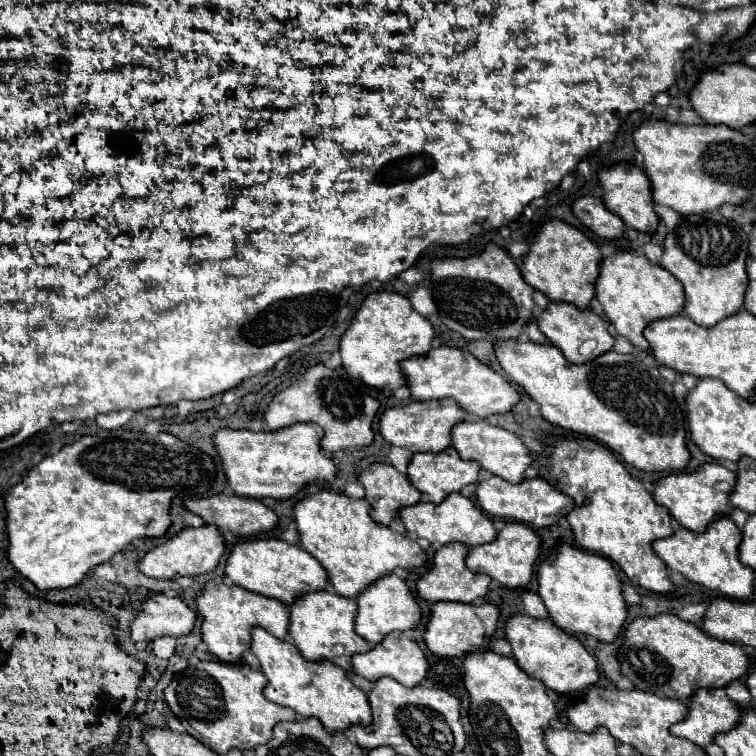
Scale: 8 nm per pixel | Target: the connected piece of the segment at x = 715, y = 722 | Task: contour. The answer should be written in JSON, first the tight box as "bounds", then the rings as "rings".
{"bounds":[670,688,740,748],"rings":[[[698,688],[686,706],[686,718],[672,724],[670,732],[702,748],[706,748],[718,732],[734,728],[740,720],[740,706],[726,696],[724,688]]]}

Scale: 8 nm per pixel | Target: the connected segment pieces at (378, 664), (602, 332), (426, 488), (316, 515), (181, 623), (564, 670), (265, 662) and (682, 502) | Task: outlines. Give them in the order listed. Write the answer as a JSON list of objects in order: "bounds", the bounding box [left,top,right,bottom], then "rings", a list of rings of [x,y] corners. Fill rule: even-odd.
[{"bounds":[352,632,428,688],"rings":[[[390,632],[380,644],[376,644],[370,652],[364,652],[364,654],[354,654],[352,656],[352,670],[360,676],[364,676],[366,680],[372,680],[376,682],[378,678],[382,676],[390,676],[394,678],[396,682],[404,684],[406,688],[412,688],[412,686],[418,686],[422,682],[422,678],[426,676],[428,672],[428,662],[426,662],[426,656],[424,652],[420,650],[420,646],[406,638],[404,634],[400,632]]]},{"bounds":[536,302,614,364],"rings":[[[550,302],[544,310],[542,310],[542,314],[536,318],[536,324],[538,324],[538,328],[540,328],[540,332],[552,342],[552,344],[556,344],[556,348],[560,348],[562,352],[564,352],[564,356],[568,358],[568,360],[572,360],[574,364],[584,364],[586,360],[592,360],[592,358],[596,358],[596,356],[600,356],[600,352],[608,352],[608,350],[612,350],[612,346],[614,346],[614,338],[612,338],[612,334],[608,332],[608,326],[606,326],[606,322],[598,316],[598,314],[594,314],[592,310],[580,310],[578,306],[574,306],[574,304],[568,304],[568,302]],[[588,342],[592,342],[594,344],[594,348],[584,348]]]},{"bounds":[406,448,480,504],"rings":[[[446,448],[444,452],[438,452],[438,454],[428,454],[428,452],[414,454],[408,464],[406,476],[428,502],[440,504],[450,492],[458,492],[462,486],[478,482],[478,472],[480,472],[480,464],[472,460],[462,460],[454,448]]]},{"bounds":[294,490,426,596],"rings":[[[320,490],[316,494],[310,494],[294,504],[294,520],[298,526],[300,534],[300,546],[310,552],[328,572],[328,582],[334,588],[336,594],[340,596],[358,596],[368,584],[372,584],[376,578],[392,572],[396,566],[398,568],[418,568],[426,562],[426,552],[410,538],[406,538],[400,532],[394,532],[390,526],[378,524],[370,518],[368,514],[370,504],[362,500],[352,500],[346,494],[332,492],[332,490]]]},{"bounds":[130,594,196,642],"rings":[[[152,594],[142,602],[140,612],[130,624],[130,638],[134,642],[138,640],[154,640],[162,636],[184,636],[192,630],[196,620],[196,614],[176,596],[166,596],[166,594]]]},{"bounds":[504,614,598,694],"rings":[[[514,614],[504,626],[506,640],[512,646],[512,654],[522,670],[532,678],[542,680],[550,690],[568,694],[582,692],[598,680],[594,656],[568,632],[558,628],[550,618],[534,618],[528,614]]]},{"bounds":[250,626,372,732],"rings":[[[260,626],[252,628],[250,650],[258,658],[260,670],[268,680],[264,688],[264,696],[268,700],[292,708],[302,718],[308,718],[308,716],[320,718],[320,722],[330,732],[344,730],[352,724],[366,726],[368,722],[372,722],[370,704],[368,704],[366,694],[352,684],[352,680],[346,676],[344,670],[340,670],[340,666],[330,664],[328,660],[320,660],[320,662],[304,660],[304,656],[300,656],[294,644],[272,636]]]},{"bounds":[652,462,736,532],"rings":[[[718,462],[700,464],[694,472],[674,472],[666,478],[658,478],[654,482],[652,498],[656,504],[670,510],[670,516],[688,530],[702,532],[716,514],[730,514],[732,506],[728,504],[728,496],[736,484],[736,474],[724,468]]]}]

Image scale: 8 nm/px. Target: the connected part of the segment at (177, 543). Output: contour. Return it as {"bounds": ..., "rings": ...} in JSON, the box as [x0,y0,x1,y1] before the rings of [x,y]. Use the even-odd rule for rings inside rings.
{"bounds":[138,526,224,578],"rings":[[[216,526],[184,528],[166,542],[150,548],[142,558],[138,558],[138,570],[152,578],[174,578],[174,576],[198,576],[212,572],[224,554],[224,538]]]}

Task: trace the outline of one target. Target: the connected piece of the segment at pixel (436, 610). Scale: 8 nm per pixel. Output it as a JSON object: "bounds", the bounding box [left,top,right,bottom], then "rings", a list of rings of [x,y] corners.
{"bounds":[424,602,498,658],"rings":[[[436,602],[430,608],[430,618],[426,622],[424,630],[424,642],[428,650],[442,658],[462,656],[466,652],[484,650],[488,646],[490,636],[496,632],[498,624],[498,606],[488,602],[476,602],[476,604],[462,604],[462,602]]]}

